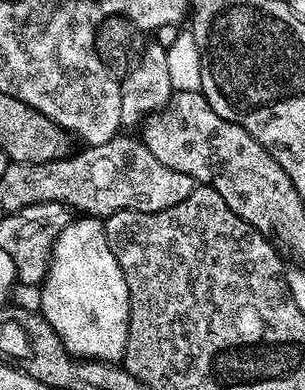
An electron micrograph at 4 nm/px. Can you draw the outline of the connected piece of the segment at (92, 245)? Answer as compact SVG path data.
M74 218L59 233L40 291L40 314L55 329L70 355L114 365L124 360L129 332L129 290L123 269L119 269L119 261L111 253L111 245L107 245L105 224L100 218Z

